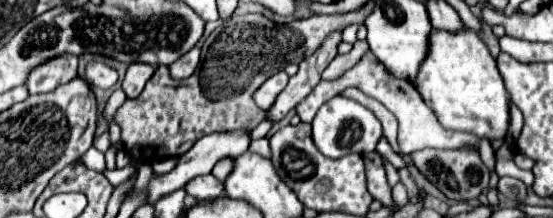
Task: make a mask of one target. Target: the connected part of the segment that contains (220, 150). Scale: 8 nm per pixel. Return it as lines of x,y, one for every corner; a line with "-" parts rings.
232,130
232,132
214,132
214,134
208,134
204,138
200,138
186,154
182,154
178,158
178,166
164,174
164,176
154,176
152,168
148,164
142,164
140,170
138,170
138,180
136,180
136,186
134,190
148,190
148,202
156,202
160,196
164,194
170,194
174,190
180,190
186,186
186,182
190,182
192,178
196,176
202,176
202,174
210,174
214,164
222,158
234,158
234,156
240,156
242,152
246,152
250,146
250,130

